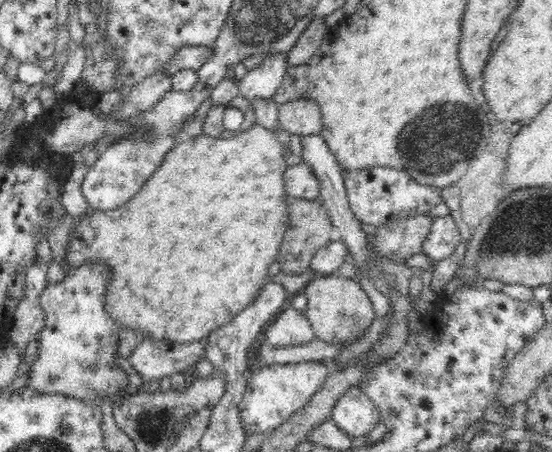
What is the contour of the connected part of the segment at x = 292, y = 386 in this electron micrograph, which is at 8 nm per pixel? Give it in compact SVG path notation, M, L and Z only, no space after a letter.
M322 362L273 363L252 374L248 379L244 399L239 403L239 418L247 436L262 435L280 427L295 412L305 406L325 383L329 369Z

